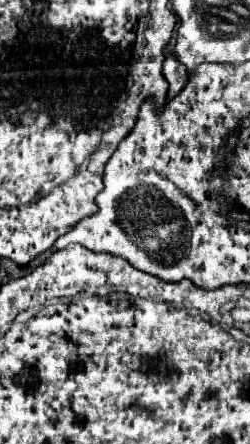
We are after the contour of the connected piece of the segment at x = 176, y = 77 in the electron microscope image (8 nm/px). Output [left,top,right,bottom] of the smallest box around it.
[163,47,187,97]

